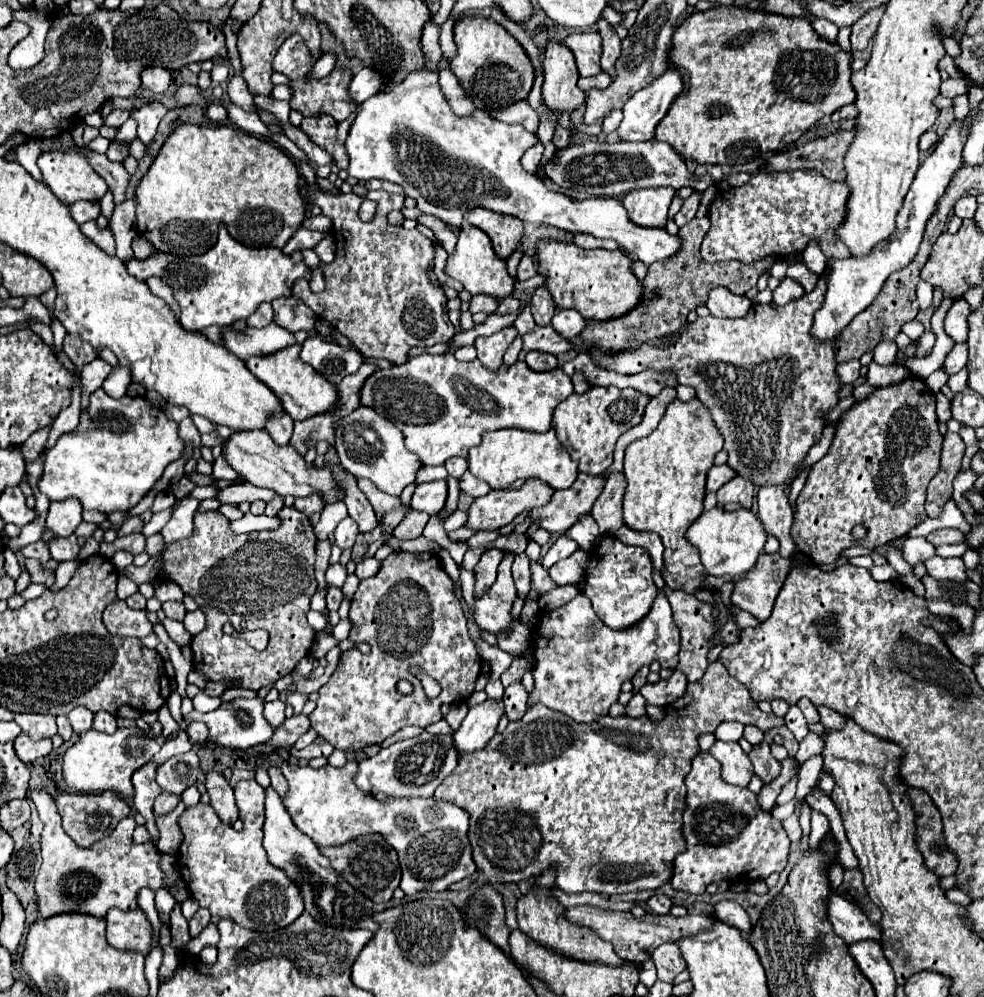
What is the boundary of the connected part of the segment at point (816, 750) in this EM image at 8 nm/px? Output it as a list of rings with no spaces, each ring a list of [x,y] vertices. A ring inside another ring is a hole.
[[[810,732],[810,734],[800,742],[800,748],[798,748],[798,752],[796,752],[796,758],[800,760],[800,764],[804,764],[808,758],[820,754],[820,752],[822,752],[822,744],[824,744],[822,736]]]

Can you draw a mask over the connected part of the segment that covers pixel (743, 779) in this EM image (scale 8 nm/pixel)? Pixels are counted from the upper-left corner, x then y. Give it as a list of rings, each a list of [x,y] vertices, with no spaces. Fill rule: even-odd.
[[[716,740],[710,752],[722,764],[722,780],[726,780],[728,784],[740,786],[740,788],[748,786],[752,778],[752,764],[748,760],[748,754],[742,752],[738,742]]]

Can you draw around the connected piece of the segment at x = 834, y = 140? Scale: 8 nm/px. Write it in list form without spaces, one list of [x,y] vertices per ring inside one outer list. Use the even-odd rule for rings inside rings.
[[[842,130],[826,138],[806,142],[802,146],[786,150],[784,154],[770,156],[764,170],[776,172],[776,170],[812,168],[812,170],[822,172],[828,180],[844,182],[846,170],[842,168],[842,160],[852,140],[854,140],[854,130]]]

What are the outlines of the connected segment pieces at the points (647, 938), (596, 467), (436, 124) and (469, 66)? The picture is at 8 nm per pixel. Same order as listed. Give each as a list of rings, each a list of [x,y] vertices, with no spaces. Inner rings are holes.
[[[576,906],[576,908],[568,908],[566,910],[568,920],[572,920],[574,924],[586,926],[594,932],[600,934],[600,938],[608,940],[614,946],[614,952],[628,962],[640,964],[644,960],[648,960],[652,956],[652,952],[664,944],[664,942],[678,942],[686,936],[698,934],[702,930],[710,930],[714,926],[714,918],[706,918],[706,916],[684,916],[684,918],[676,918],[672,914],[666,916],[648,916],[644,914],[642,918],[634,918],[632,914],[624,914],[624,912],[610,912],[610,910],[596,910],[592,906]]]
[[[592,386],[584,394],[572,394],[562,404],[556,406],[552,424],[556,428],[558,440],[564,444],[572,460],[578,462],[580,472],[586,474],[602,474],[612,464],[612,452],[616,446],[616,440],[628,432],[630,428],[638,426],[644,416],[644,408],[648,404],[650,396],[634,390],[634,388],[602,388]]]
[[[418,70],[410,72],[410,76],[406,76],[402,84],[390,88],[390,92],[380,92],[360,104],[360,112],[346,138],[346,150],[350,156],[348,174],[362,182],[380,178],[400,184],[404,188],[404,194],[416,200],[420,212],[440,218],[446,226],[460,226],[464,212],[468,212],[470,208],[486,208],[498,214],[516,216],[522,222],[550,224],[574,234],[580,232],[592,234],[596,238],[612,238],[618,242],[620,248],[624,248],[628,254],[642,260],[644,264],[670,258],[680,250],[678,236],[670,236],[664,228],[642,228],[630,222],[618,198],[588,198],[572,202],[568,196],[548,190],[546,184],[528,174],[518,162],[534,144],[538,144],[538,136],[524,130],[524,126],[520,124],[506,124],[478,110],[474,110],[466,118],[456,116],[440,90],[438,74]]]
[[[484,16],[458,18],[454,24],[454,42],[458,46],[458,56],[450,62],[450,68],[476,108],[502,108],[528,98],[534,84],[530,58],[496,20]]]

